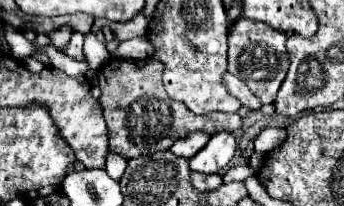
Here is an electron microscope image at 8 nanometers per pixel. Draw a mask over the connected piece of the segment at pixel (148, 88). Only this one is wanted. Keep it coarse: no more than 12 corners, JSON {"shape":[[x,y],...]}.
{"shape":[[111,59],[97,71],[109,149],[167,151],[191,131],[237,131],[163,89],[163,67]]}

